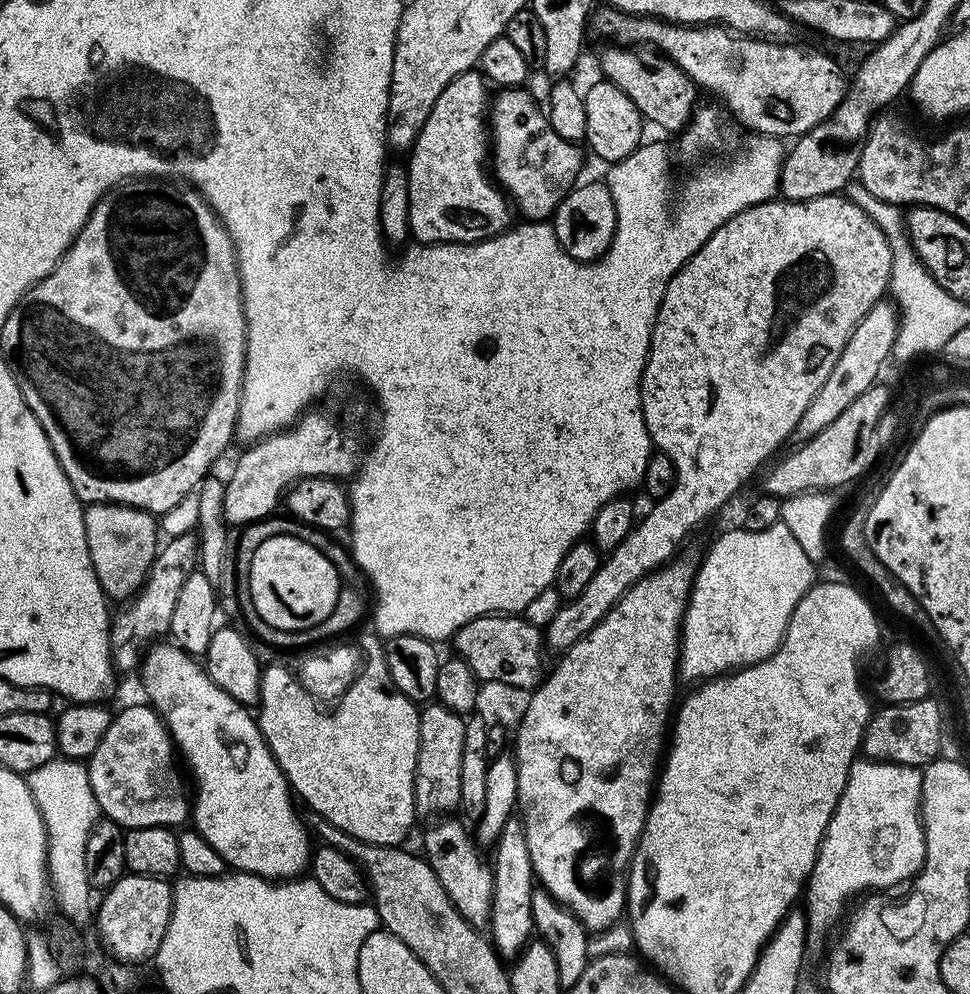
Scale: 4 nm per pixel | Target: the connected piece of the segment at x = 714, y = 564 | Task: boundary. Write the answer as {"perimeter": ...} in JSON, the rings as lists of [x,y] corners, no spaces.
{"perimeter":[[[782,522],[760,531],[737,528],[718,537],[697,567],[687,610],[684,612],[679,675],[691,682],[698,682],[757,664],[772,656],[784,640],[798,602],[815,583],[814,568],[814,561],[799,545],[790,528]]]}

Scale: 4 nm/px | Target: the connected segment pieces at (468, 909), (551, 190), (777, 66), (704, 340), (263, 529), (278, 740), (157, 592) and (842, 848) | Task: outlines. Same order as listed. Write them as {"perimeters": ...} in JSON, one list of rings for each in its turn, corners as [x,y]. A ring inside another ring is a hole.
{"perimeters":[[[[444,818],[433,823],[436,825],[424,836],[422,855],[464,919],[473,926],[484,926],[487,925],[492,905],[492,870],[489,861],[480,857],[481,849],[473,833],[469,829],[467,832],[458,821],[452,819],[456,818]]],[[[527,87],[500,88],[491,97],[490,111],[486,120],[490,125],[490,172],[495,183],[506,193],[509,201],[521,212],[528,222],[544,222],[551,217],[558,205],[571,192],[580,176],[579,143],[562,138],[562,134],[554,134],[554,126],[550,126],[545,109],[536,105],[534,97],[528,93]]],[[[609,6],[597,7],[591,17],[591,27],[597,28],[608,40],[617,40],[620,46],[651,46],[664,53],[688,78],[696,83],[697,89],[713,92],[740,124],[745,124],[752,134],[795,138],[804,136],[811,128],[818,126],[844,101],[846,76],[828,56],[816,48],[804,44],[766,40],[759,36],[745,36],[722,24],[671,24],[654,16],[629,16]]],[[[837,194],[803,202],[773,198],[767,200],[765,204],[756,204],[752,208],[742,210],[738,214],[734,214],[734,218],[727,220],[718,230],[714,230],[714,234],[705,242],[702,250],[698,250],[698,254],[694,254],[680,267],[678,274],[672,276],[672,280],[666,286],[666,294],[660,303],[656,320],[652,324],[652,341],[648,347],[648,361],[640,379],[640,397],[642,398],[642,414],[646,422],[646,430],[650,434],[653,445],[659,451],[667,454],[670,462],[674,462],[676,485],[666,498],[657,500],[651,505],[652,509],[645,514],[644,521],[641,524],[639,521],[633,527],[632,533],[625,538],[622,546],[618,546],[613,552],[609,552],[603,557],[600,568],[594,574],[594,578],[590,578],[586,590],[582,590],[580,596],[561,603],[558,614],[554,614],[554,622],[550,622],[543,633],[549,653],[562,654],[566,650],[570,650],[570,646],[574,646],[574,642],[578,642],[583,636],[590,634],[590,630],[594,630],[594,626],[598,626],[600,619],[618,603],[626,594],[626,590],[630,590],[630,586],[634,586],[649,572],[663,568],[665,564],[669,563],[681,551],[679,548],[683,546],[684,539],[703,520],[710,519],[760,467],[763,469],[781,451],[779,448],[784,439],[795,433],[798,418],[802,418],[806,406],[810,406],[810,402],[814,402],[814,394],[818,394],[818,390],[822,390],[822,382],[826,382],[826,378],[830,378],[830,370],[834,370],[834,362],[838,362],[838,354],[842,354],[842,350],[846,346],[850,334],[854,334],[858,322],[862,322],[862,318],[866,318],[866,314],[875,304],[881,303],[885,299],[886,293],[889,291],[891,265],[892,251],[880,227],[856,203],[848,199],[847,195]]],[[[272,514],[268,516],[267,519],[256,520],[252,523],[248,523],[243,525],[239,529],[240,537],[235,537],[234,540],[234,556],[244,556],[244,560],[252,560],[254,558],[254,550],[258,550],[258,546],[262,546],[262,542],[266,542],[266,538],[270,538],[271,536],[289,536],[291,532],[304,532],[304,538],[302,542],[311,542],[312,540],[324,540],[324,548],[322,549],[322,554],[326,554],[326,558],[330,558],[330,562],[333,566],[338,570],[338,574],[340,575],[340,593],[338,594],[338,602],[334,606],[334,610],[331,614],[322,621],[321,624],[318,625],[316,629],[314,629],[314,636],[317,636],[320,640],[328,640],[331,641],[333,638],[331,636],[336,636],[339,632],[344,632],[347,628],[352,628],[356,623],[359,622],[360,619],[364,616],[364,588],[366,592],[366,580],[360,571],[360,567],[356,565],[356,561],[352,559],[349,549],[347,547],[344,548],[342,545],[336,541],[336,538],[333,538],[329,533],[323,532],[321,528],[312,528],[309,524],[304,524],[302,521],[295,519],[287,514]]],[[[375,631],[359,633],[369,654],[368,672],[360,676],[360,684],[348,692],[348,700],[340,704],[336,716],[316,716],[312,704],[300,696],[300,688],[292,684],[291,671],[280,664],[272,664],[260,674],[260,703],[258,723],[260,733],[270,746],[272,757],[284,771],[288,786],[297,797],[300,796],[316,811],[321,820],[329,820],[338,830],[350,834],[368,844],[399,845],[400,840],[412,828],[412,820],[417,819],[414,802],[414,770],[418,758],[418,718],[417,705],[394,686],[390,670],[386,666],[384,640]]],[[[192,532],[165,539],[159,545],[154,562],[148,567],[148,575],[140,591],[123,605],[120,613],[110,620],[112,663],[124,672],[139,669],[146,649],[170,633],[170,618],[174,618],[174,605],[186,578],[197,571],[200,563],[200,541]]],[[[858,758],[852,763],[802,896],[802,908],[808,917],[809,949],[823,946],[824,939],[833,935],[832,927],[845,919],[846,909],[861,894],[892,888],[903,880],[911,881],[923,869],[921,790],[922,771],[919,768],[883,764],[881,760],[867,758]]]]}

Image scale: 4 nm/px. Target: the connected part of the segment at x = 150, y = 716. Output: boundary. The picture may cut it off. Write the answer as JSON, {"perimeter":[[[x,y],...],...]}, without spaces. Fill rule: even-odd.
{"perimeter":[[[141,702],[120,713],[117,711],[110,730],[106,730],[102,742],[98,742],[98,750],[94,750],[86,762],[90,790],[94,790],[101,813],[125,830],[146,826],[172,828],[187,821],[190,796],[184,793],[175,759],[172,735],[155,708]]]}

